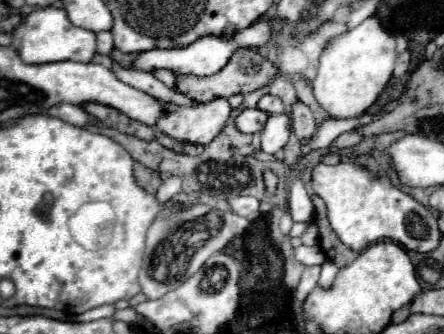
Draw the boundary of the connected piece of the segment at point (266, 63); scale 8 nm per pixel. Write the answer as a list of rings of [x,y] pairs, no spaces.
[[[236,52],[236,56],[232,56],[232,60],[216,76],[208,76],[204,80],[196,80],[196,76],[178,76],[178,92],[186,94],[198,102],[210,102],[214,98],[250,94],[258,88],[272,84],[274,78],[276,78],[276,66],[268,58],[264,58],[260,52]]]

